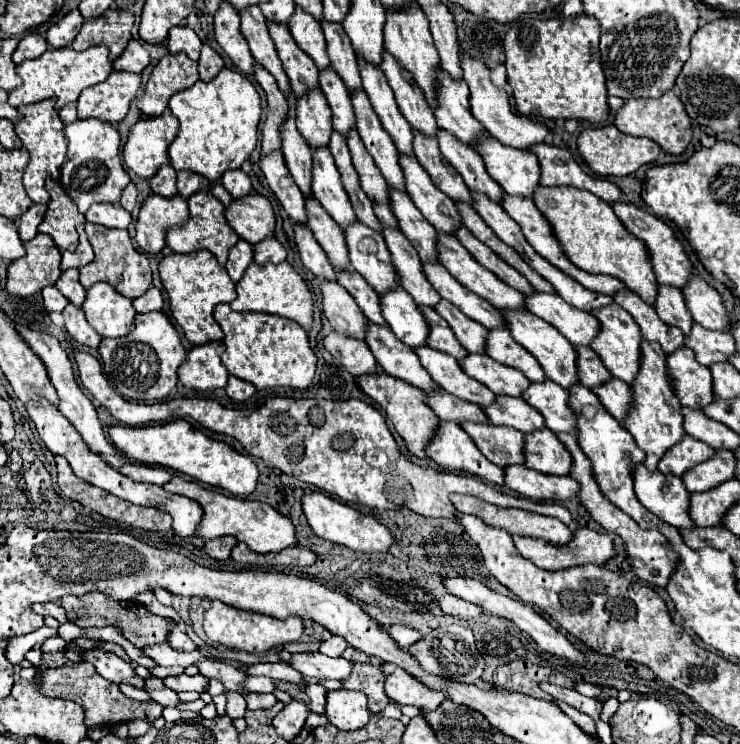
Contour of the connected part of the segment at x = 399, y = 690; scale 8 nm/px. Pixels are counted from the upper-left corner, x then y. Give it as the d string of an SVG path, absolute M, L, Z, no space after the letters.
M396 667L388 677L386 677L386 695L396 701L398 705L414 705L424 711L434 711L438 705L446 699L442 697L440 691L430 691L426 685L418 683L412 675Z

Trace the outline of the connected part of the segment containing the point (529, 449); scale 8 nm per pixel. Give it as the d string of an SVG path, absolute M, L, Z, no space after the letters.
M538 429L534 433L524 433L526 467L548 475L568 475L570 473L570 453L558 441L550 429Z

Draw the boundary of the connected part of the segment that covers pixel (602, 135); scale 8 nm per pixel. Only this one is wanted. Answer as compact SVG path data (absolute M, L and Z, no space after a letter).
M614 125L608 127L590 127L578 135L578 151L588 163L588 167L598 175L612 175L612 177L626 177L638 171L642 165L654 163L660 155L660 147L652 139L630 137L618 131Z

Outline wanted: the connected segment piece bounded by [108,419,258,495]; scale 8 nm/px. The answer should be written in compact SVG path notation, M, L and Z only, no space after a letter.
M186 419L170 421L170 423L156 423L148 427L126 427L114 425L108 431L112 443L122 451L128 459L146 465L170 467L178 473L184 473L200 483L210 487L220 487L232 495L250 495L258 483L258 469L248 455L236 453L222 441L214 441L206 437L202 431L190 427Z

